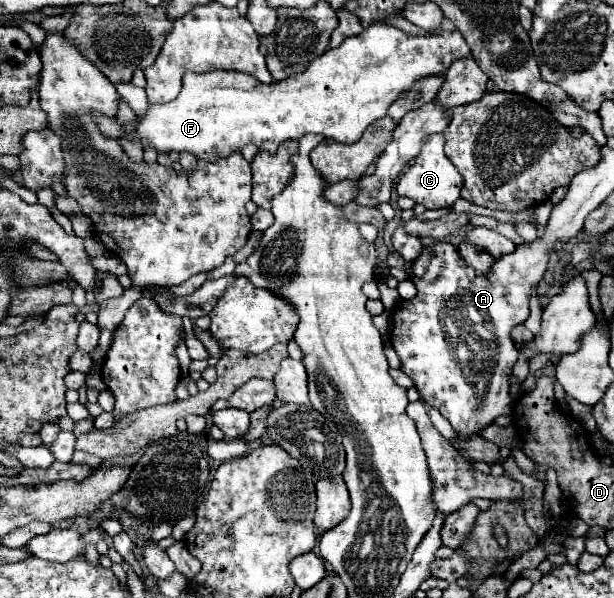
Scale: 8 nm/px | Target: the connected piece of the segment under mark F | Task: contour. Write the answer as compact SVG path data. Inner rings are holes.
M385 22L369 24L361 34L345 38L337 48L329 48L315 62L311 62L303 72L293 74L281 82L261 84L253 74L237 72L237 70L213 70L205 74L185 72L179 96L171 102L149 104L145 116L137 116L135 128L125 132L125 126L107 114L93 114L97 128L105 138L121 140L129 138L133 142L141 142L141 146L153 146L157 154L169 156L171 152L189 152L197 160L217 162L219 158L227 158L231 152L239 152L247 144L255 144L259 150L267 150L269 154L277 152L277 146L289 138L301 138L305 134L323 134L325 138L333 138L341 144L357 142L363 132L377 120L387 114L387 108L417 80L427 76L441 76L449 68L449 64L457 58L471 56L471 48L465 42L459 30L445 32L435 30L427 36L413 36Z

